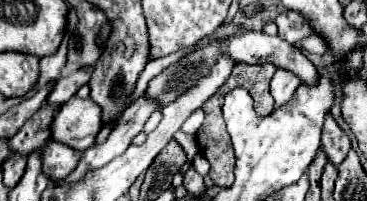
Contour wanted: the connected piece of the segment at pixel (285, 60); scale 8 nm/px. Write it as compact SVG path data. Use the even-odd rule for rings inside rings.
M240 32L228 38L226 52L236 62L270 62L276 68L286 68L294 72L302 84L314 84L314 80L318 80L316 66L304 56L304 52L278 36L268 36L264 32Z

